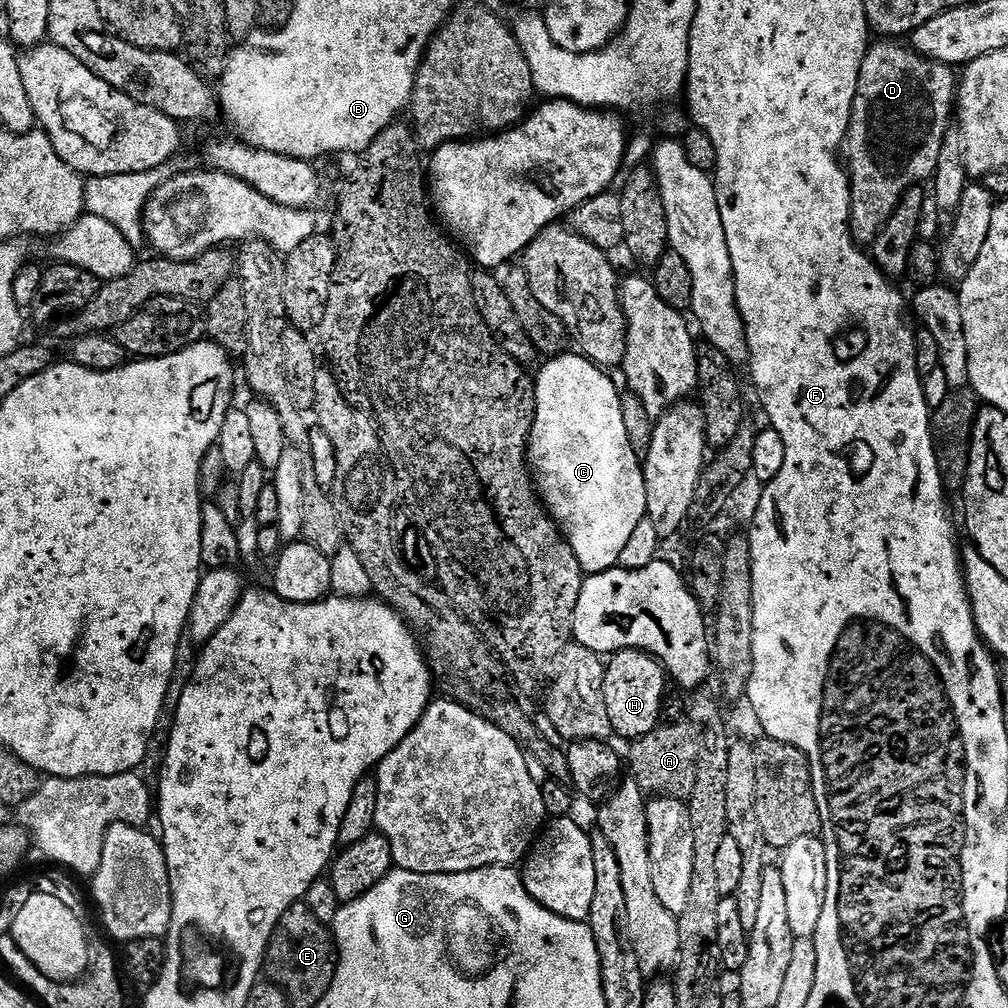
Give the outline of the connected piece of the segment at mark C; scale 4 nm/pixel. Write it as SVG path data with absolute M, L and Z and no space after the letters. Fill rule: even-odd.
M573 354L556 355L545 359L540 373L535 373L534 383L536 385L536 417L532 423L532 434L528 438L528 455L526 457L530 465L530 475L534 481L534 487L548 513L556 521L561 532L564 533L569 546L574 550L581 568L585 573L605 572L617 567L620 563L620 555L630 542L638 522L646 519L648 507L646 506L646 482L644 481L644 466L641 457L630 446L630 438L626 438L626 426L622 422L622 406L620 398L621 389L616 389L616 384L611 380L609 373L603 367L597 367L584 355Z

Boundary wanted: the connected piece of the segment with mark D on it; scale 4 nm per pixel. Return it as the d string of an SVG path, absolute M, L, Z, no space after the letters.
M900 42L880 43L884 44L873 43L864 55L846 137L846 171L852 186L852 239L860 246L875 242L906 190L923 185L936 175L938 154L942 154L951 125L948 123L954 120L954 105L958 100L958 76L952 73L953 65L919 56L912 47L903 48Z

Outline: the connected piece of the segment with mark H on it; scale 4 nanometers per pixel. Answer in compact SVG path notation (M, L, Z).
M618 652L607 661L604 670L604 697L606 710L610 714L612 731L617 737L625 736L625 741L631 742L650 734L658 727L661 723L660 706L666 695L664 680L666 681L666 673L660 661L646 652Z

